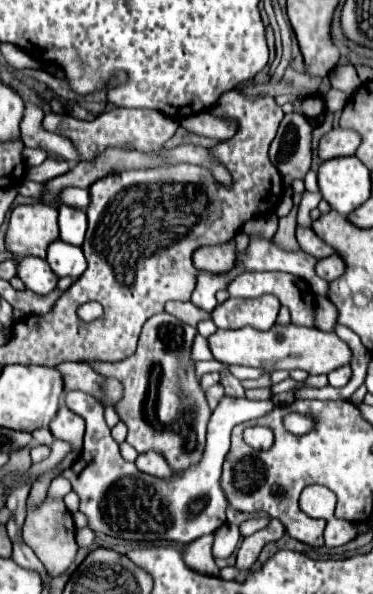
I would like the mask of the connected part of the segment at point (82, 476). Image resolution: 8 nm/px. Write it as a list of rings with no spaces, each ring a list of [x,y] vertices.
[[[73,390],[67,392],[65,402],[67,408],[79,414],[86,423],[81,456],[77,458],[77,464],[73,464],[73,468],[63,472],[63,476],[71,480],[73,492],[81,500],[81,512],[87,516],[89,528],[113,538],[137,542],[141,542],[143,536],[151,534],[157,534],[163,540],[189,542],[187,524],[199,526],[191,540],[215,532],[219,526],[223,526],[227,498],[219,486],[219,478],[223,460],[229,452],[231,430],[239,422],[249,422],[265,416],[275,406],[271,400],[223,396],[209,420],[205,456],[197,464],[193,464],[189,472],[181,472],[181,476],[171,476],[169,480],[157,480],[155,476],[145,476],[145,472],[139,472],[135,464],[121,458],[119,444],[113,440],[111,430],[103,418],[105,406],[99,400],[85,392]]]

